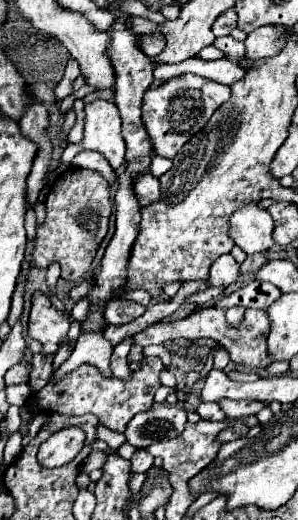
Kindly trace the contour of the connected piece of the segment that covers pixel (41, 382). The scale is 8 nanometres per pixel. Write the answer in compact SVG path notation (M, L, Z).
M34 354L32 358L32 370L30 370L30 390L40 392L52 376L52 360L42 358L40 354Z

